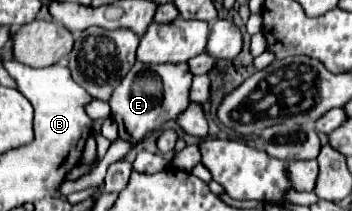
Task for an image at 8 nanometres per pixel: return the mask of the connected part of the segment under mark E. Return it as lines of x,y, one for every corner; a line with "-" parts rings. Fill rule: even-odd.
136,62
130,68
130,72
122,78
120,86
112,92
112,98
108,100
112,108
112,118
118,124
118,136
136,146
146,134
182,114
190,102
188,100
190,84
192,84
192,74
184,62
182,64
-
158,78
160,78
160,88
158,88

